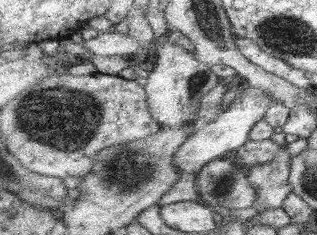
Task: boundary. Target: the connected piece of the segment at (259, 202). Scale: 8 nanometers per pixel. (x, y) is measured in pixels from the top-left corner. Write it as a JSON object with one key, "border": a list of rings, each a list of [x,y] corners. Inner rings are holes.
{"border":[[[282,144],[282,152],[273,161],[249,166],[247,169],[249,183],[256,193],[253,207],[260,213],[283,208],[284,201],[293,193],[293,186],[289,181],[292,154],[286,144]]]}

